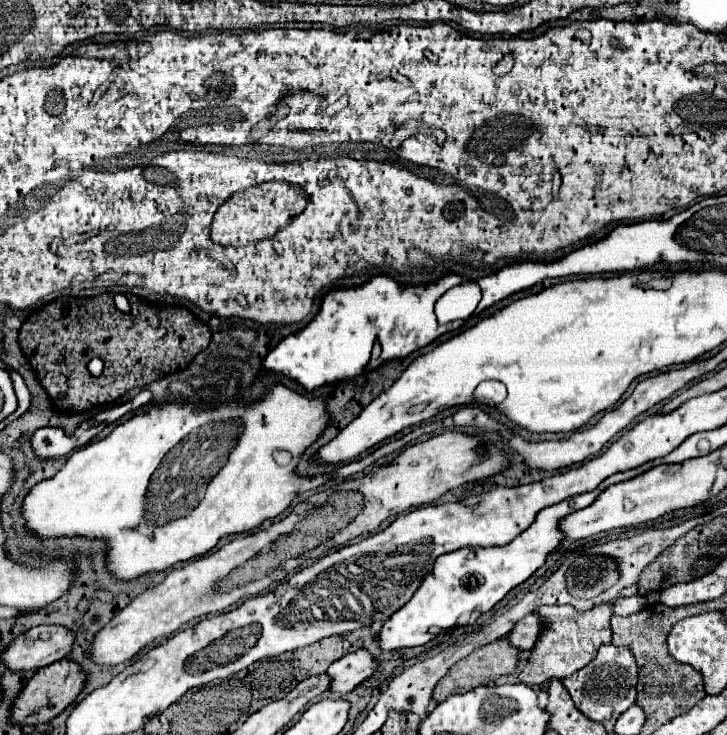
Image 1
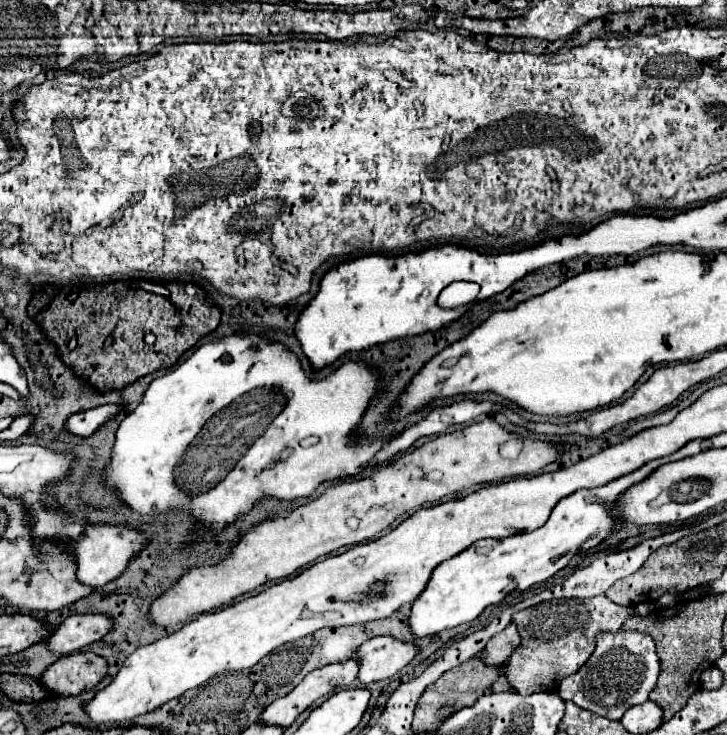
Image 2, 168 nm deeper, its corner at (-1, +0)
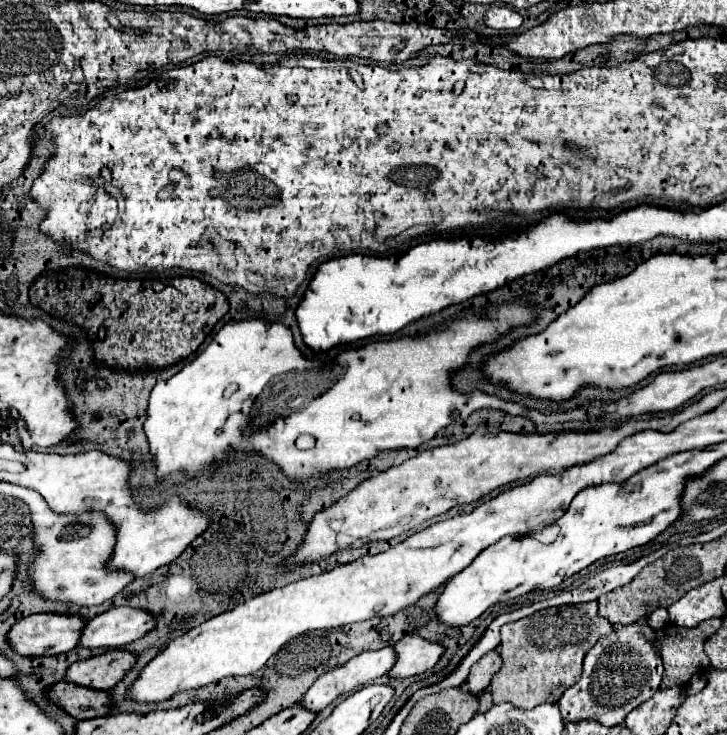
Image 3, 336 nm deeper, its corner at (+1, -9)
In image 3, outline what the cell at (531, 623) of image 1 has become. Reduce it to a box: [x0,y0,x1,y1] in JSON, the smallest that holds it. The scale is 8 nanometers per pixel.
[466,650,502,694]

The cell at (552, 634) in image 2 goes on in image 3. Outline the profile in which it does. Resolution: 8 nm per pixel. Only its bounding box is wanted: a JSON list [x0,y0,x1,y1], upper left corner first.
[490,602,614,710]

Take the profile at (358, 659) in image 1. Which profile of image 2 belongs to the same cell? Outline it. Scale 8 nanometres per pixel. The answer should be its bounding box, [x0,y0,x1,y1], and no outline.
[356,637,420,687]

